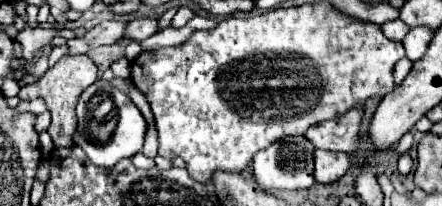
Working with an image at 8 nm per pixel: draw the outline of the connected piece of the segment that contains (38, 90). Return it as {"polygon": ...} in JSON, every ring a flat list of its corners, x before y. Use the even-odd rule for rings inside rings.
{"polygon":[[64,56,56,62,54,68,50,68,44,74,44,78,40,78,38,82,26,84,18,96,24,100,42,98,46,102,50,116,52,116,52,124,48,128,48,134,52,136,56,148,68,148,68,146,74,146,74,132,76,132,76,124,78,124,78,118,76,118,78,98,96,80,98,80,98,68,88,56]]}

